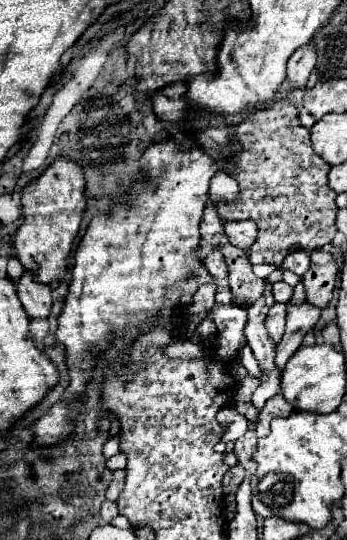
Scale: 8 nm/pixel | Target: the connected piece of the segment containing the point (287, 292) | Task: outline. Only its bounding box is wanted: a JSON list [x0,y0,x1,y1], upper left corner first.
[272,280,292,304]

